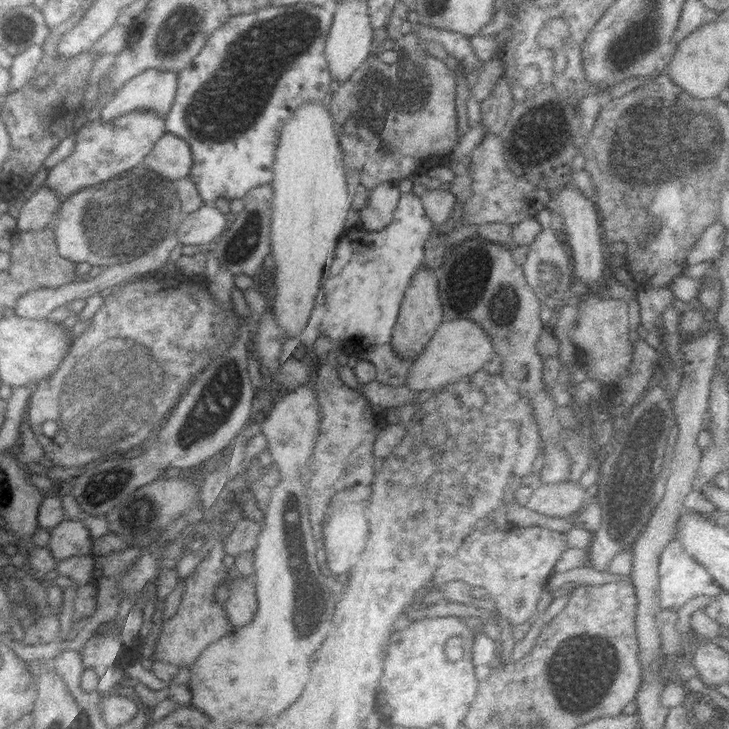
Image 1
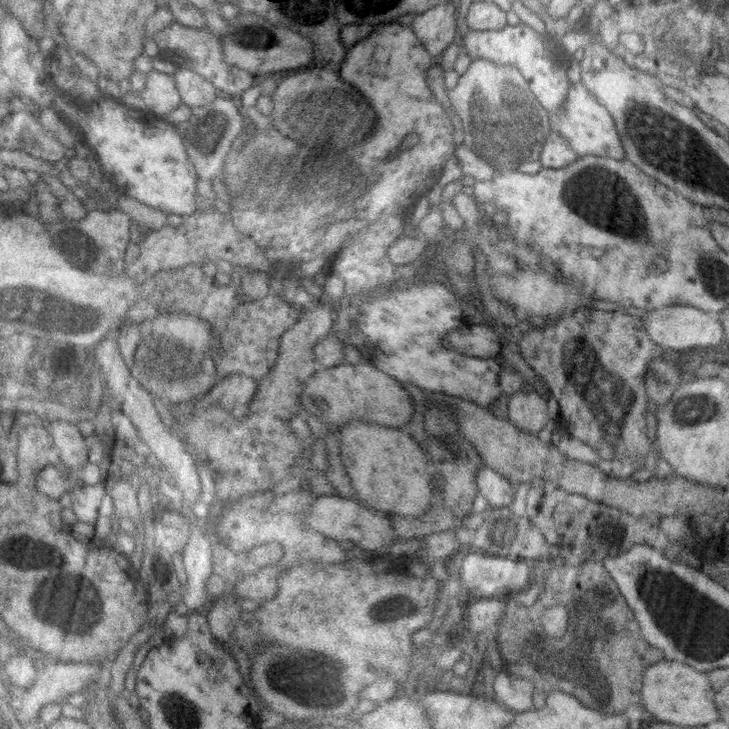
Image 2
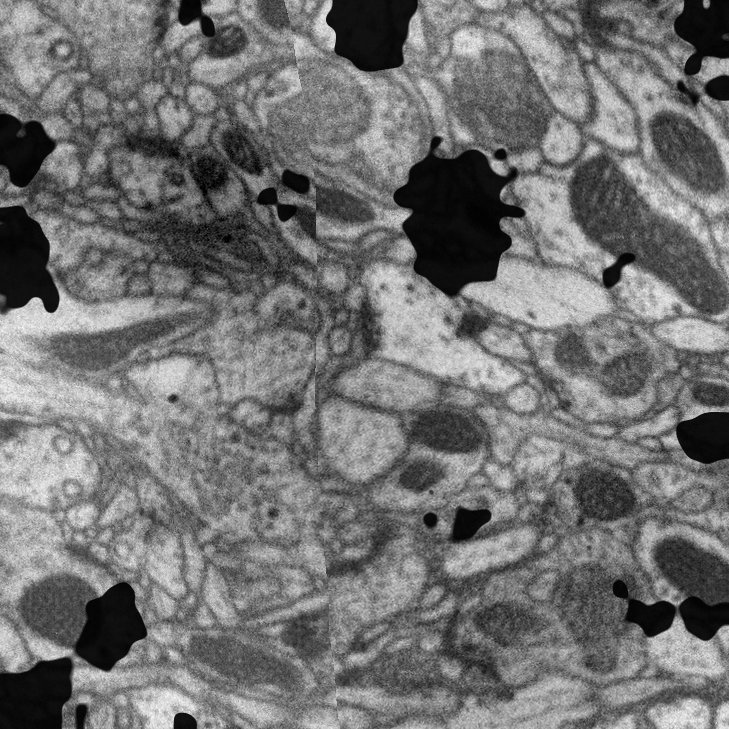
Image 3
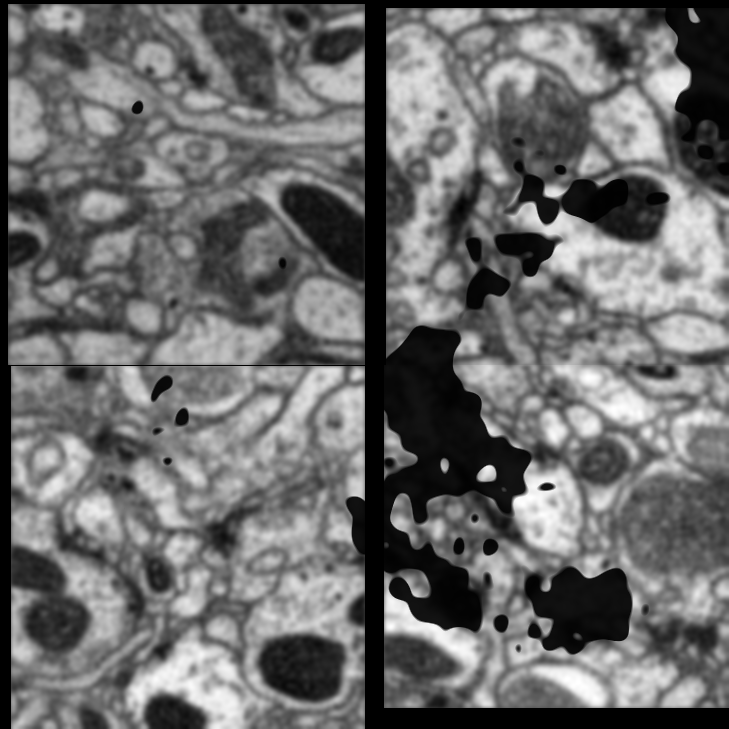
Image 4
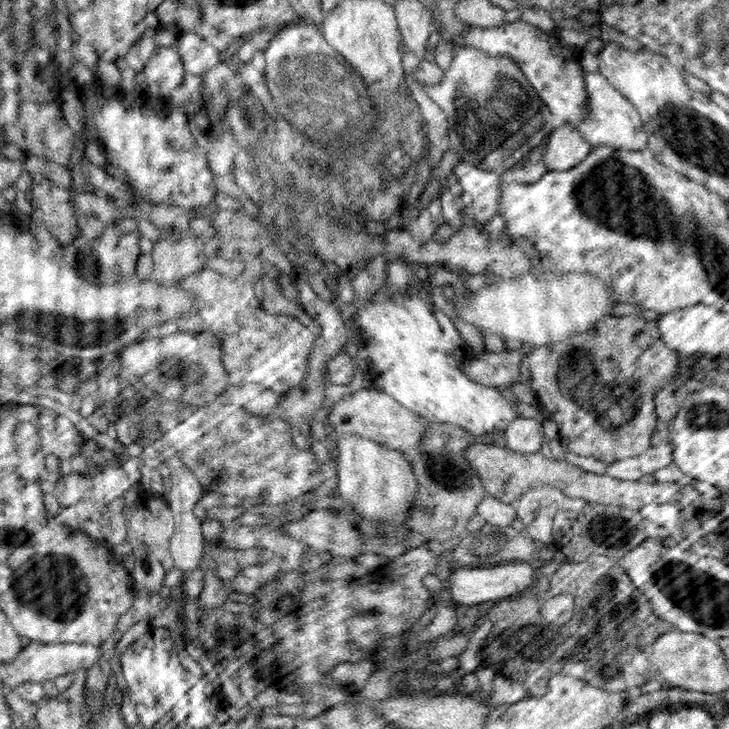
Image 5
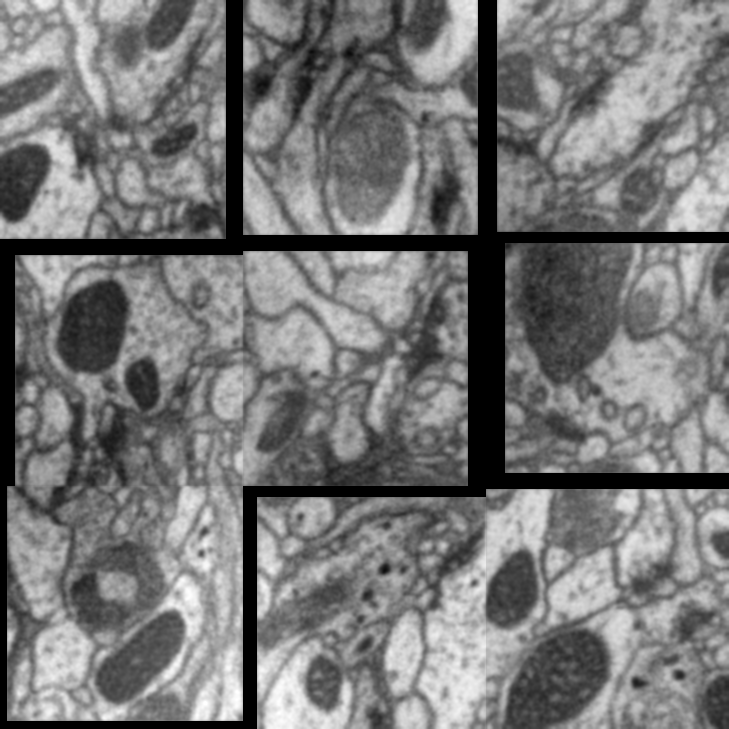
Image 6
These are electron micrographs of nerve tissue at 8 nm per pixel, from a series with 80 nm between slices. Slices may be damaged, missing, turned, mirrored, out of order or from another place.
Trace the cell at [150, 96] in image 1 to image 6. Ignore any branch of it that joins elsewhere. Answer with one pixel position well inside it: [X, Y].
[587, 585]

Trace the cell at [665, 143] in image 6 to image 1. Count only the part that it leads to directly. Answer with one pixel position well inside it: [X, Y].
[69, 539]

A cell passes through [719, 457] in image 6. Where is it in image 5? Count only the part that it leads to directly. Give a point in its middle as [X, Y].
[475, 11]

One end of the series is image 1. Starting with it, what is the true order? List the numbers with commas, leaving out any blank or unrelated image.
1, 3, 5, 2, 4, 6

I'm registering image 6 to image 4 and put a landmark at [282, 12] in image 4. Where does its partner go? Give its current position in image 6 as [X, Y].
[367, 639]

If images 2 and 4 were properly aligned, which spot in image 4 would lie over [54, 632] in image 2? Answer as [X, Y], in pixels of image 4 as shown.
[39, 656]

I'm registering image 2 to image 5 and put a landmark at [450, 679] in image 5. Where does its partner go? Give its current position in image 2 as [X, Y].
[462, 680]

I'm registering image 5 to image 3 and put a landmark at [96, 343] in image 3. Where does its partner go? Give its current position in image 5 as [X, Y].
[99, 324]

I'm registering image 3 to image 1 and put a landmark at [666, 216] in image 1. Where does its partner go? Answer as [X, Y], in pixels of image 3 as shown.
[519, 633]

